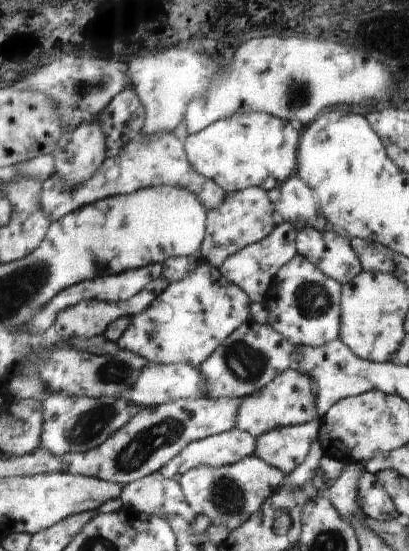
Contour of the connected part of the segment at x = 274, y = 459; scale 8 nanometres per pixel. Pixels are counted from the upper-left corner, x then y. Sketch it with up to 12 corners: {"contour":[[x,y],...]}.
{"contour":[[321,418],[259,435],[254,455],[287,476],[309,456]]}

